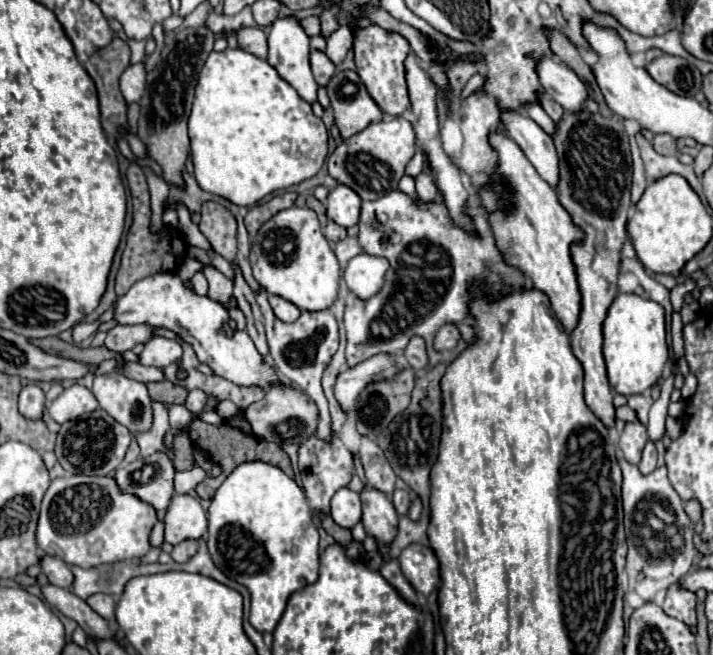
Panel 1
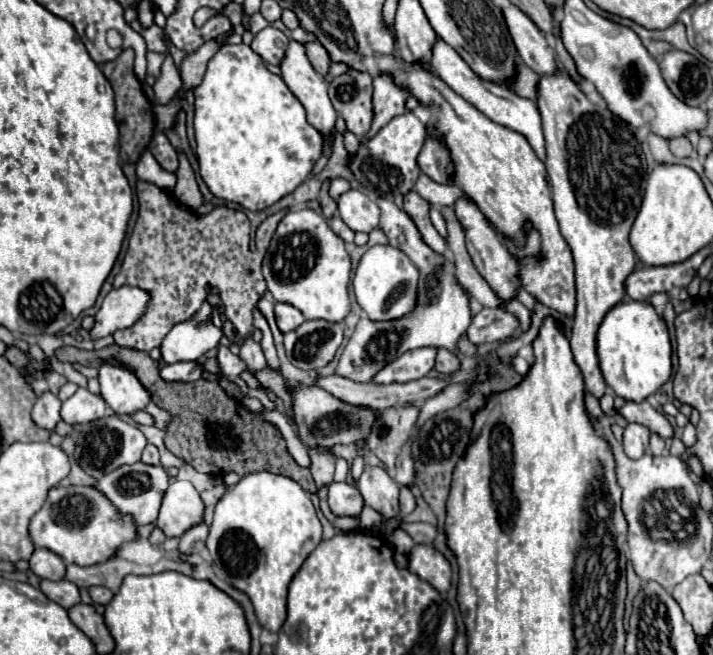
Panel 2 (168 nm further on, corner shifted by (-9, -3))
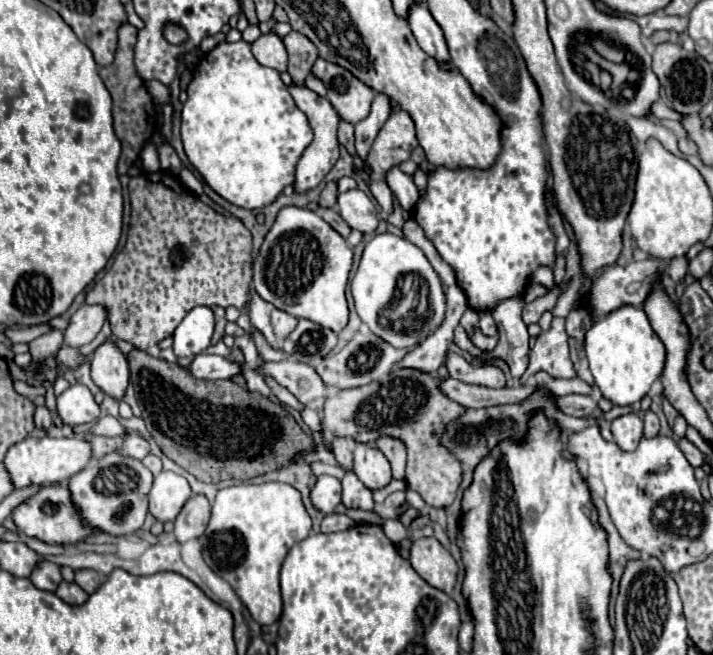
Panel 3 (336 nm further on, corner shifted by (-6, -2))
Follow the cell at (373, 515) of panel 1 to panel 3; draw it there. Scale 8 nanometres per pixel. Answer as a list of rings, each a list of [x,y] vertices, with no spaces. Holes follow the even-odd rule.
[[[356,444],[354,472],[368,490],[380,490],[390,484],[390,464],[384,454],[368,444]]]

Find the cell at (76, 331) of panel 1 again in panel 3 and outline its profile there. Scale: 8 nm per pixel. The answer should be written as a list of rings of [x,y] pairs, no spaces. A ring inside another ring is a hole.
[[[38,324],[22,330],[6,329],[4,334],[8,337],[12,343],[29,343],[33,339],[48,333],[53,328],[48,324]]]

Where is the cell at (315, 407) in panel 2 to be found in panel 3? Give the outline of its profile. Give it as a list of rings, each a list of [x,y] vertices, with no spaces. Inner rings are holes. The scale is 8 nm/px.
[[[400,368],[390,372],[388,380],[380,384],[372,382],[360,388],[338,390],[324,400],[322,434],[328,438],[352,438],[364,444],[372,444],[380,436],[396,436],[404,440],[410,462],[410,470],[406,470],[408,488],[416,490],[426,500],[426,504],[444,508],[452,504],[462,480],[462,472],[456,458],[444,446],[440,446],[440,436],[446,424],[456,420],[464,408],[448,400],[438,390],[440,382],[442,378],[434,378],[410,368]]]

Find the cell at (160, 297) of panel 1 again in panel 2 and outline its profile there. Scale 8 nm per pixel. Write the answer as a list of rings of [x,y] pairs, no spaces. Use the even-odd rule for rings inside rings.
[[[121,287],[105,295],[99,311],[93,315],[95,325],[91,327],[91,339],[101,339],[115,333],[117,329],[131,327],[147,307],[147,293],[139,287]]]

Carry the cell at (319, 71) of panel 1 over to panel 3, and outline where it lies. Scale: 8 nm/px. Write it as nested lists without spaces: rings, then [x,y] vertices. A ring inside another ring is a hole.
[[[294,30],[284,36],[284,46],[288,50],[288,74],[296,84],[304,84],[318,58],[316,46],[308,38],[304,38],[304,34]]]

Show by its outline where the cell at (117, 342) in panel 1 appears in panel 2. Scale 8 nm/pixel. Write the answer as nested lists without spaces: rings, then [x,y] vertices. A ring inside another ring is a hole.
[[[137,181],[135,191],[139,199],[139,217],[131,233],[129,249],[125,253],[121,271],[113,279],[113,287],[123,287],[123,285],[139,287],[149,293],[149,303],[145,313],[129,329],[119,329],[113,333],[115,343],[137,351],[151,351],[153,347],[159,347],[165,335],[173,329],[173,325],[187,321],[211,293],[217,293],[223,299],[227,319],[237,327],[243,343],[253,327],[253,309],[257,307],[257,301],[265,295],[267,289],[261,275],[261,261],[255,259],[253,253],[249,251],[247,215],[243,211],[229,209],[229,207],[217,207],[207,215],[197,215],[195,211],[181,207],[171,191],[165,191],[147,181]]]

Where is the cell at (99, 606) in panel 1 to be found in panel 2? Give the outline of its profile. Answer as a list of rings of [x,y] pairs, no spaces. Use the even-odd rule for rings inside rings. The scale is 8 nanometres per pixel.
[[[89,587],[89,595],[91,595],[91,599],[93,599],[93,603],[97,603],[97,605],[107,605],[109,601],[111,601],[111,597],[113,597],[113,591],[111,589],[107,589],[107,587]]]

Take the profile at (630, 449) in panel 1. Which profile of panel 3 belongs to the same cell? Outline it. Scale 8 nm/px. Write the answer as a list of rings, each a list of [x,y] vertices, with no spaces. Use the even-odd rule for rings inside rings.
[[[626,414],[616,420],[612,420],[610,430],[614,434],[614,442],[622,450],[636,450],[640,438],[644,436],[644,424],[642,418],[636,414]]]

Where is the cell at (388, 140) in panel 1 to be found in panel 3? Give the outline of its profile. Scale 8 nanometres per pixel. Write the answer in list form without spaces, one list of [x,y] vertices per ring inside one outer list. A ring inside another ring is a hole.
[[[392,112],[390,118],[386,120],[386,124],[382,126],[382,130],[378,132],[378,136],[372,144],[372,150],[366,158],[366,164],[368,164],[368,170],[370,170],[370,192],[378,200],[378,204],[382,206],[384,214],[392,212],[392,190],[386,184],[386,174],[388,174],[390,168],[404,162],[408,158],[408,152],[414,150],[416,146],[418,146],[418,142],[416,142],[412,118],[406,112]]]

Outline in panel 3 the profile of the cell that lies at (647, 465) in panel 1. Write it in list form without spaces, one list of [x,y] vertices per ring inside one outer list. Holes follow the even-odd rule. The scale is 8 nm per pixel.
[[[646,412],[646,416],[644,416],[644,436],[654,438],[658,434],[658,430],[660,430],[658,416],[654,412]]]

